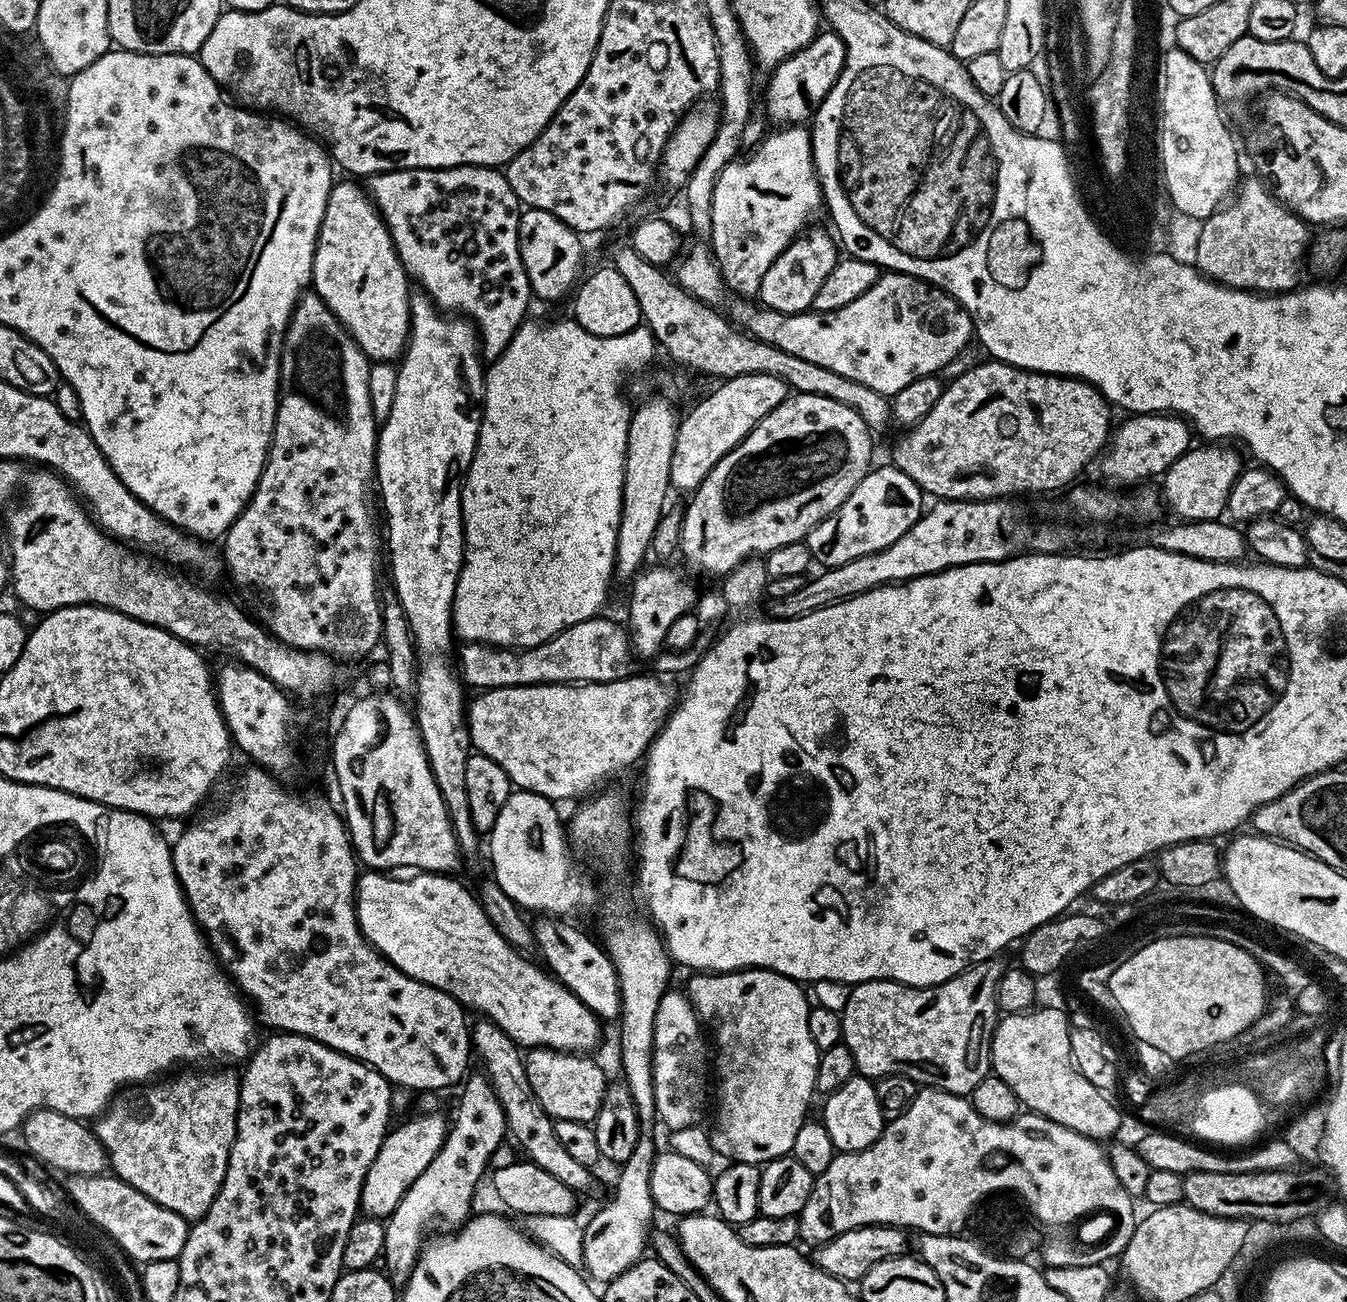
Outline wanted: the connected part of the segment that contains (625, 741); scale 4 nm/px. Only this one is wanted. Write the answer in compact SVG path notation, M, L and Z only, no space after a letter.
M633 674L621 680L602 682L601 684L531 684L530 686L490 688L481 691L479 694L476 694L473 700L471 697L470 703L466 708L472 748L479 755L498 762L498 766L502 766L502 770L517 789L533 792L534 794L542 794L553 802L576 799L576 801L579 801L581 798L591 797L593 794L599 793L607 785L604 784L607 780L612 780L619 772L626 771L636 759L639 761L647 753L648 747L652 745L652 740L660 733L661 728L663 728L669 716L671 716L674 707L674 696L672 700L671 690L659 680L659 678L661 679L659 675L656 676Z

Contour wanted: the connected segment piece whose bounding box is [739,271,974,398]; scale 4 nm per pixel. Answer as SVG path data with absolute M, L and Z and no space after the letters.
M885 271L862 298L854 298L842 310L785 314L755 307L742 309L739 323L748 324L744 326L756 339L826 366L842 378L854 378L889 398L923 376L944 372L974 340L972 315L950 293L905 272Z

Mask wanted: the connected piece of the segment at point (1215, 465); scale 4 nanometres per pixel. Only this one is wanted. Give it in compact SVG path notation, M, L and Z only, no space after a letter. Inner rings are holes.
M1208 442L1205 448L1193 446L1182 458L1178 458L1168 467L1162 477L1162 500L1172 507L1173 517L1186 520L1218 520L1225 515L1228 507L1228 495L1236 479L1240 477L1242 463L1235 447L1221 446ZM1224 447L1224 448L1220 448Z

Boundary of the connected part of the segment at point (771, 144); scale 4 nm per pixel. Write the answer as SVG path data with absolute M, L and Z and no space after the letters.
M780 126L774 131L777 132L769 131L761 144L743 158L725 166L714 186L710 247L725 289L740 296L755 297L759 293L766 270L770 270L788 243L805 231L807 220L822 208L820 182L816 179L816 167L812 161L811 131L804 126Z

